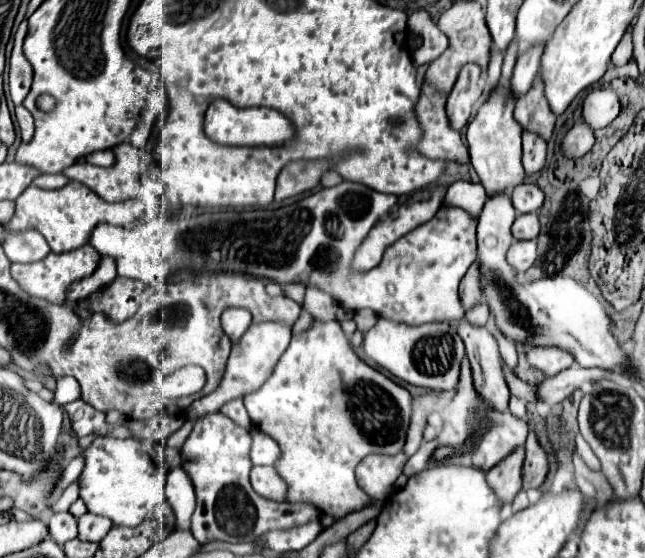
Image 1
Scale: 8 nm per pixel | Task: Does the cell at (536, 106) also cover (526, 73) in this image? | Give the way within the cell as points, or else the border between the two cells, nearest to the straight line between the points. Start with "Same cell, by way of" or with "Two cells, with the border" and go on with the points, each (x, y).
Two cells, with the border (517, 98), (521, 97), (523, 94), (526, 94), (531, 89), (531, 86), (535, 83), (535, 80), (538, 77)

